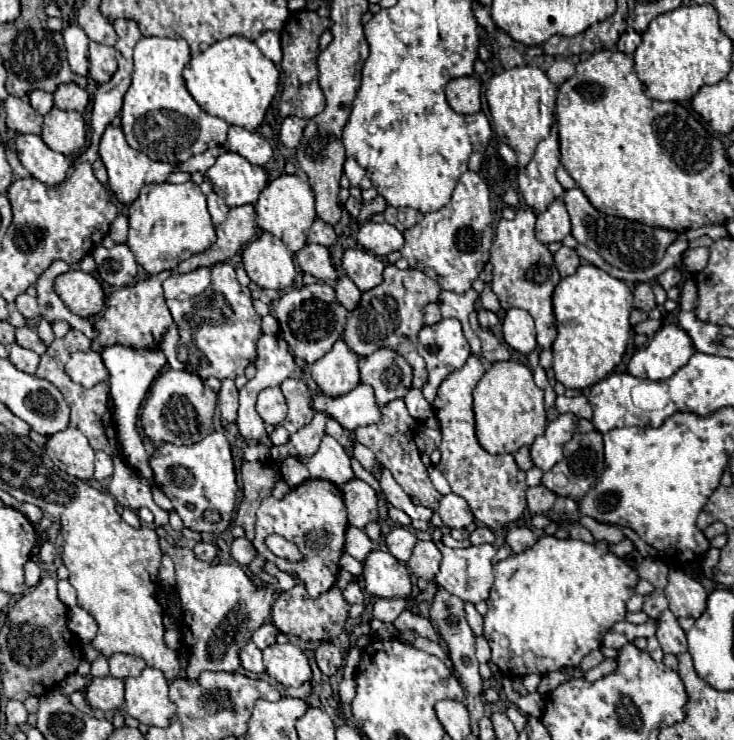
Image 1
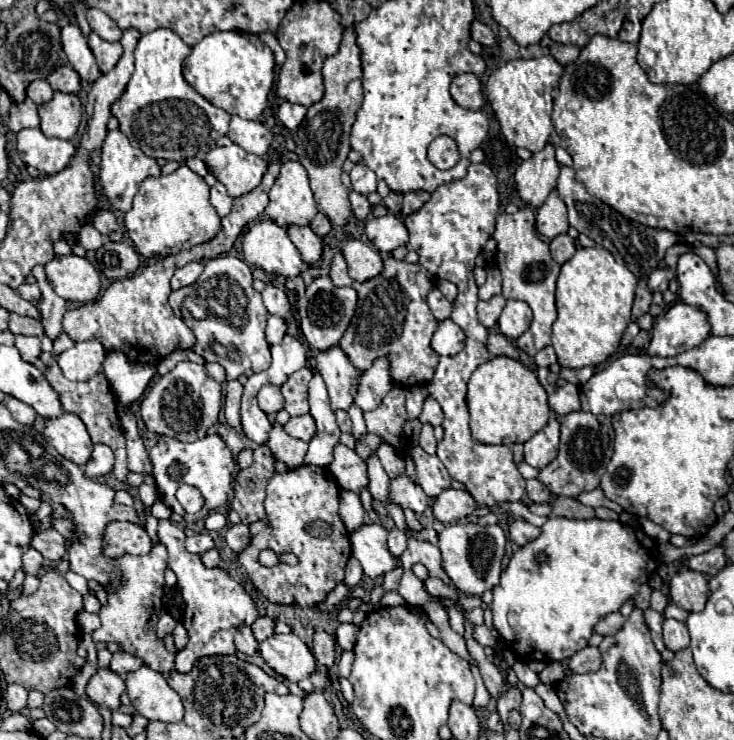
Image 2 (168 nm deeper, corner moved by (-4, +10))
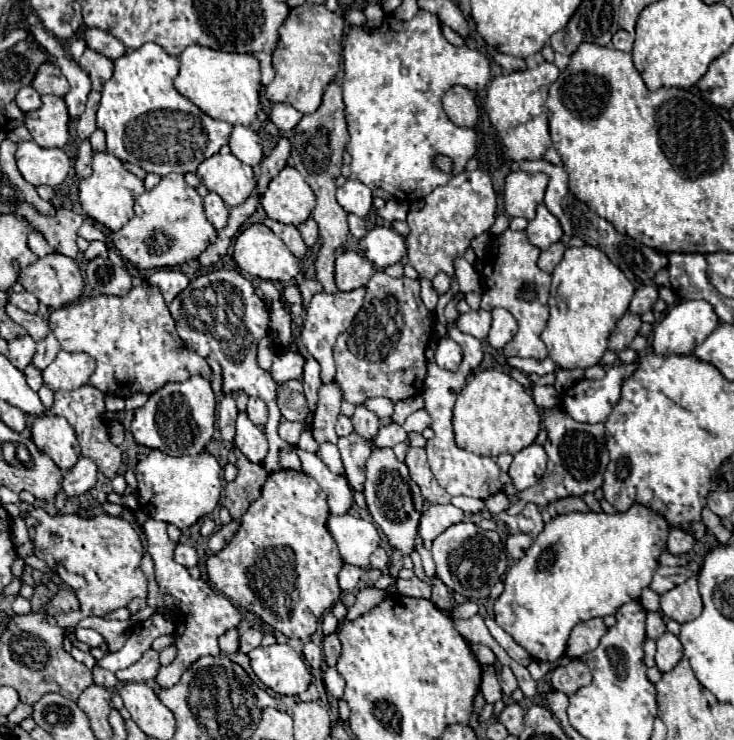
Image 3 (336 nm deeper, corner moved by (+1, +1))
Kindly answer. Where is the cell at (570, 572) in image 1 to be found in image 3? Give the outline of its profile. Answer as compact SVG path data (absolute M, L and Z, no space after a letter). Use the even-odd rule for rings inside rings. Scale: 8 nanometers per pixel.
M635 504L623 514L595 514L595 512L571 512L555 516L545 524L545 530L535 538L533 546L519 558L505 574L505 590L495 600L495 622L511 634L511 638L523 646L531 658L541 662L553 662L567 650L571 630L579 622L587 622L595 616L615 614L623 604L641 596L641 590L651 584L653 572L659 566L657 558L665 550L669 526L663 516L653 510Z

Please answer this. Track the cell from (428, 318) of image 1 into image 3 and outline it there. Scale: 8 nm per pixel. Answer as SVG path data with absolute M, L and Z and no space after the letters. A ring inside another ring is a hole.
M421 280L421 300L423 300L423 304L425 304L431 312L435 310L439 296L437 296L437 292L433 290L433 286L431 286L429 280Z

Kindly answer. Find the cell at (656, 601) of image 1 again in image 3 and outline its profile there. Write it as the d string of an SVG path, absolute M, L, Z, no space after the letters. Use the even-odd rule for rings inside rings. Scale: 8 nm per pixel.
M647 612L647 636L657 640L665 632L665 622L659 612Z

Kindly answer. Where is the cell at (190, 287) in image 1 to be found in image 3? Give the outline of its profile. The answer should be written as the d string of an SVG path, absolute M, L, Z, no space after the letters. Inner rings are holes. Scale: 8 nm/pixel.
M173 268L173 270L157 270L157 272L153 272L153 274L147 278L147 282L149 282L149 284L155 284L155 286L161 290L161 294L163 294L163 298L165 298L167 304L169 304L181 290L185 290L185 288L189 286L189 278L187 278L181 270L177 270L177 268Z

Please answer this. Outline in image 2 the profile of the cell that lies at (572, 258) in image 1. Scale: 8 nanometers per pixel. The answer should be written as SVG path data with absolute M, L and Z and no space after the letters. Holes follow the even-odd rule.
M558 235L550 241L550 255L556 263L564 263L568 261L572 255L576 253L576 241L568 235Z

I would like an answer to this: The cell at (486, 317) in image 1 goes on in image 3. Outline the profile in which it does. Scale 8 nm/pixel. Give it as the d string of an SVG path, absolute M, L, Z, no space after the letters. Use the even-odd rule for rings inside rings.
M471 310L459 316L459 330L479 340L487 338L489 328L491 328L491 312L487 310Z

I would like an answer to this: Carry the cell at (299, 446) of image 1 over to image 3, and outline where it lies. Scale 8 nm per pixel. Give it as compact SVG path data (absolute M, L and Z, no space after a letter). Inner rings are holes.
M285 420L279 424L279 436L289 444L297 444L301 432L303 432L303 422L287 422Z

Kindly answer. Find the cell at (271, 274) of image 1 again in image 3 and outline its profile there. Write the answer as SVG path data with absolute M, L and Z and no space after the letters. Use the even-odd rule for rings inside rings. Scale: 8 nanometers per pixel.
M253 224L249 228L245 228L239 238L235 240L233 246L233 260L237 262L237 266L257 278L263 280L271 280L271 282L289 282L297 276L299 272L299 264L297 258L291 254L291 250L283 244L281 238L277 238L267 226L263 224Z

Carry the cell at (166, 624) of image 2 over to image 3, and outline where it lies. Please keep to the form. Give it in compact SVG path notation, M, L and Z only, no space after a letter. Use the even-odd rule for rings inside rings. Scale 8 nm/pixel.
M149 648L147 654L143 654L143 658L139 662L135 662L133 666L125 668L125 670L119 670L117 672L117 678L121 682L145 682L145 680L151 680L155 678L155 674L159 672L159 652Z

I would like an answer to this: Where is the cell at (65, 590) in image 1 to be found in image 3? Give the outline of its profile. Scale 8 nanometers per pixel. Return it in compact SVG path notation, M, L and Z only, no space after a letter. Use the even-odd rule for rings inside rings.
M147 606L143 610L132 614L128 620L103 620L99 616L87 616L79 622L81 628L93 628L97 630L111 652L117 652L123 648L123 644L127 642L127 634L131 634L131 630L138 623L150 618L156 610L153 607Z

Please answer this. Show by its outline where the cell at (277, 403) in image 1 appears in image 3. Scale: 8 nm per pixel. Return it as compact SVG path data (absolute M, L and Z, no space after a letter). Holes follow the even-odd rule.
M249 398L247 416L257 426L265 426L267 424L267 404L261 398Z

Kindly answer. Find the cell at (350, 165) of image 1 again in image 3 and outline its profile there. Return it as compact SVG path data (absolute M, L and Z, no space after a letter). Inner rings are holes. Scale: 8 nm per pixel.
M347 178L347 182L341 188L337 188L337 202L347 212L353 212L353 214L357 214L361 218L369 214L371 200L373 200L371 188L365 186L363 182L359 182L359 180Z

